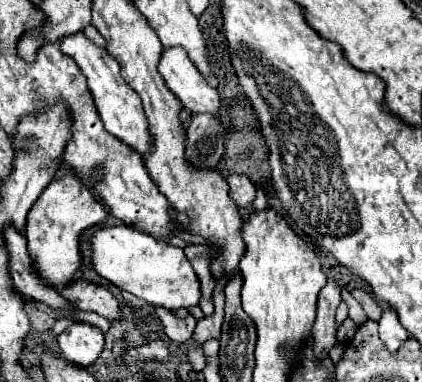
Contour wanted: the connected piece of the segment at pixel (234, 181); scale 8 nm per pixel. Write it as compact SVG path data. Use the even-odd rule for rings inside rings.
M228 175L226 181L230 185L230 197L238 203L238 207L252 205L256 197L256 187L246 175Z

